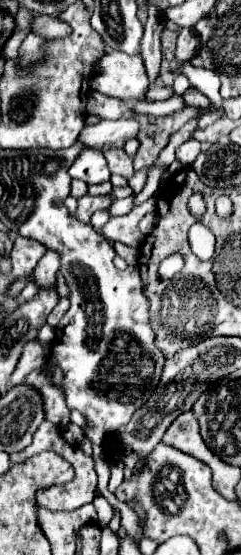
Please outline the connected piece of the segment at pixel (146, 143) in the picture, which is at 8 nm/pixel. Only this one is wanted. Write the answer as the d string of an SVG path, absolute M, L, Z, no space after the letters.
M212 104L206 108L184 108L172 116L134 116L134 118L138 118L138 122L142 122L142 130L138 134L140 150L136 156L132 156L134 168L140 170L140 168L154 164L160 150L163 150L168 144L173 130L180 130L194 116L202 116L202 114L210 114L210 112L212 112Z

